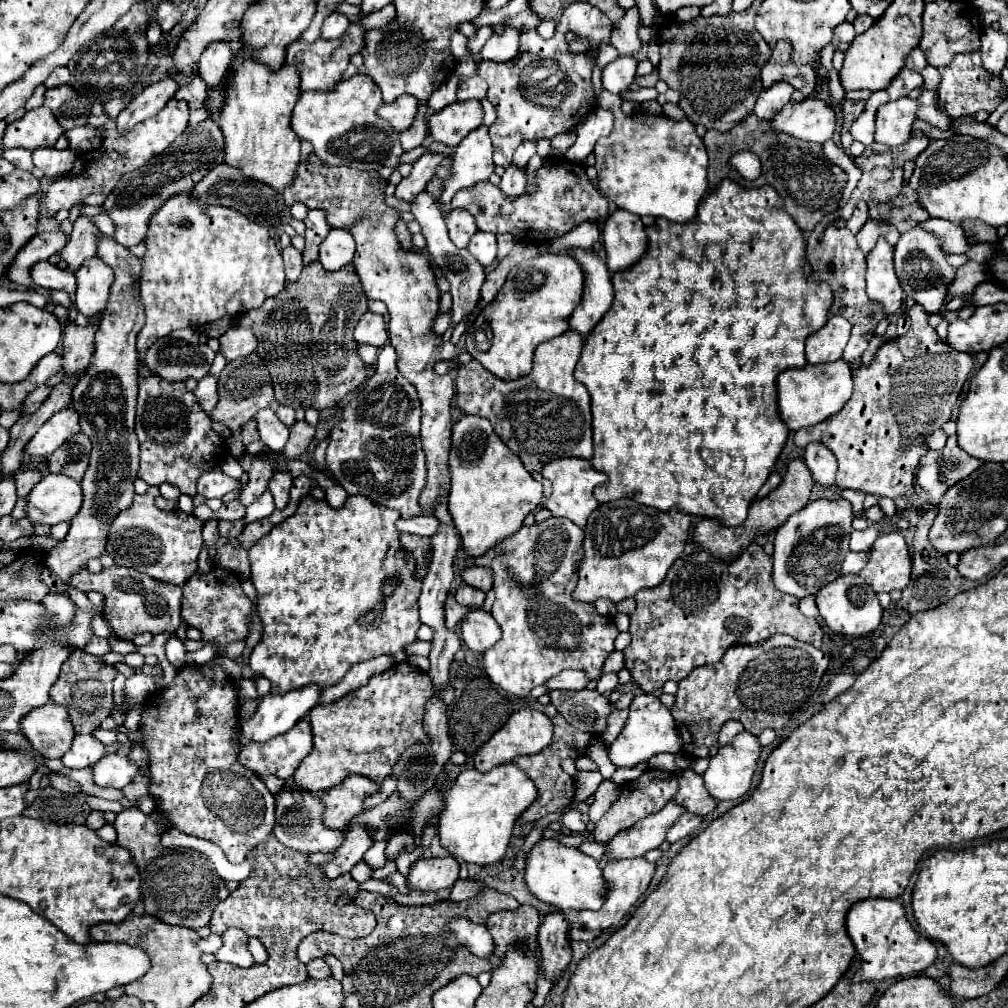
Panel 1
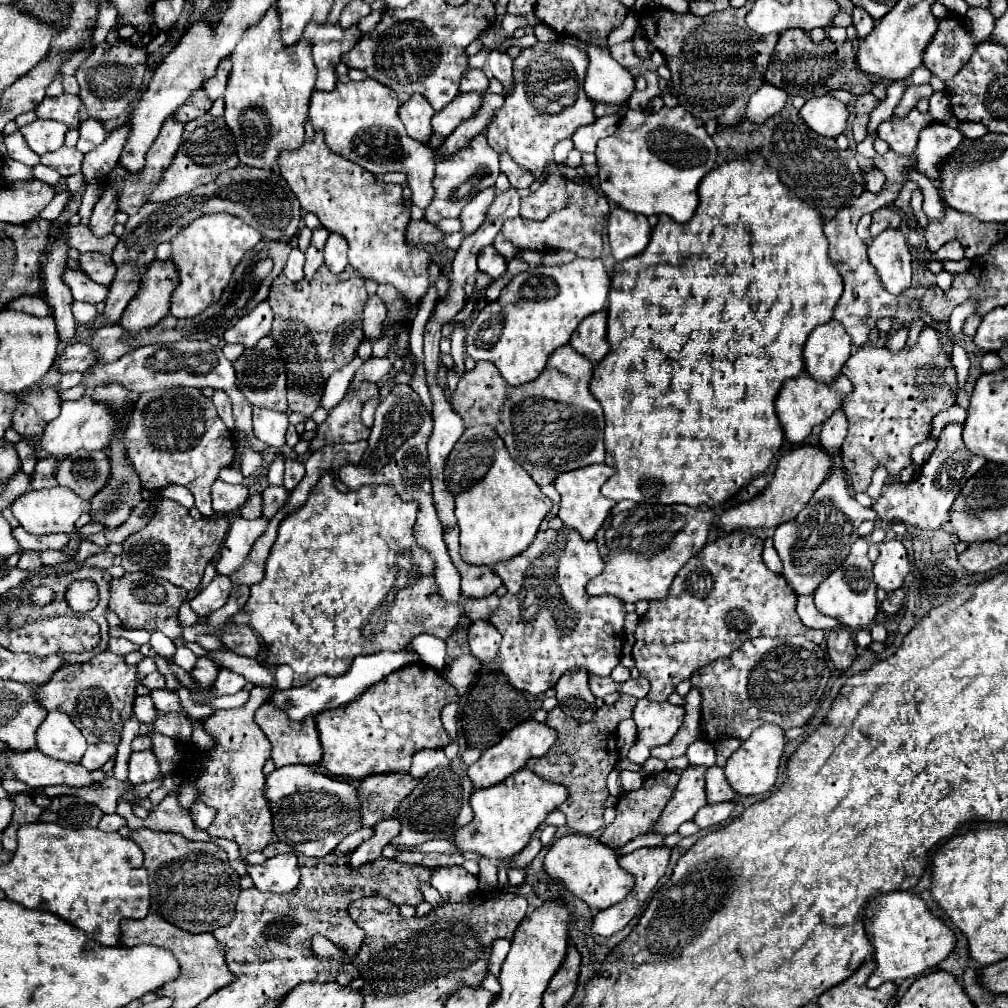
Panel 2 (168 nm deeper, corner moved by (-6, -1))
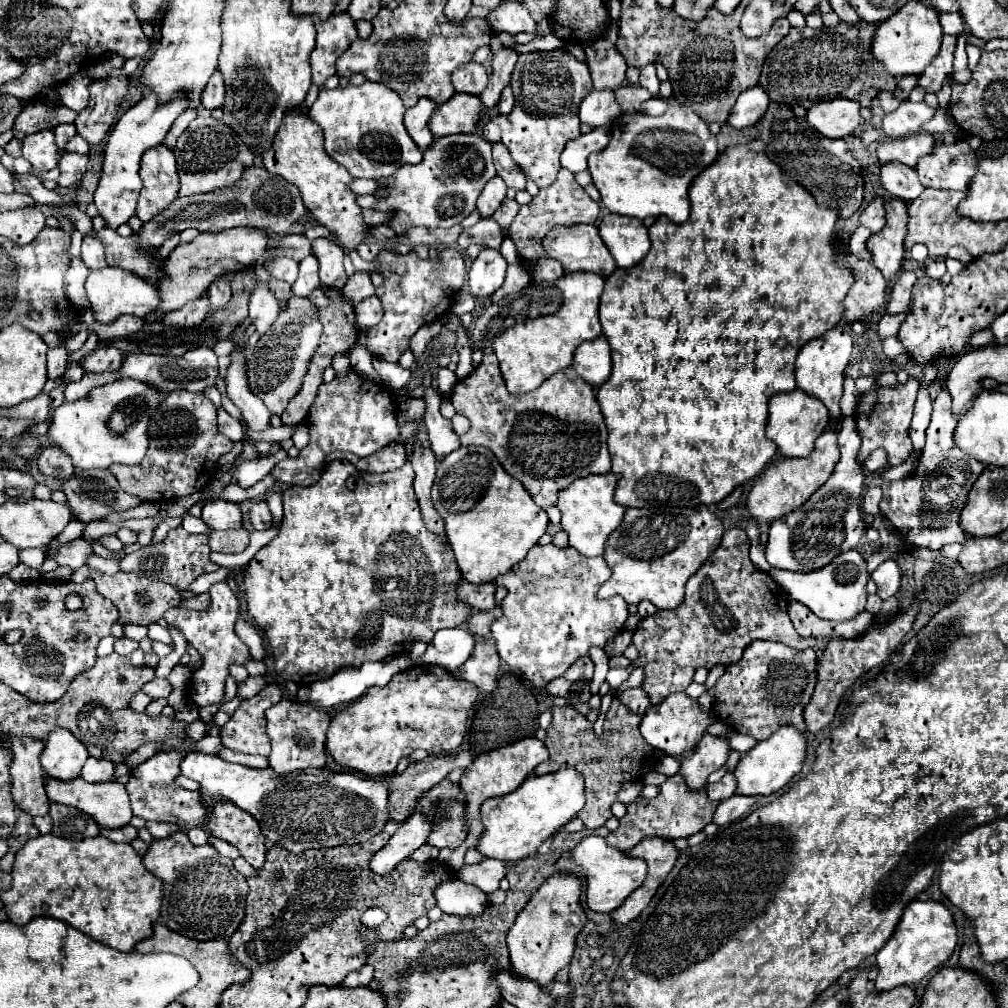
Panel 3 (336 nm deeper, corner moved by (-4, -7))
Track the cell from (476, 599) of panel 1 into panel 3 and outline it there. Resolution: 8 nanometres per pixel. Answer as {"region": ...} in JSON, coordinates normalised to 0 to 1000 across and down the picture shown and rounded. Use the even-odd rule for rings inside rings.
{"region":[[[497,602],[489,604],[489,606],[473,606],[467,610],[465,614],[465,626],[477,634],[487,632],[487,618],[497,612]]]}

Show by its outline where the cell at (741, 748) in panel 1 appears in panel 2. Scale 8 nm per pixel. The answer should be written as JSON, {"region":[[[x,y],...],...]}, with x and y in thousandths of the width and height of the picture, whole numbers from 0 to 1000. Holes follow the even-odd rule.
{"region":[[[761,717],[761,719],[755,719],[753,723],[749,723],[747,729],[741,735],[737,735],[737,739],[721,753],[721,759],[717,763],[727,785],[735,791],[755,789],[755,787],[765,785],[769,779],[769,773],[771,773],[771,761],[773,761],[773,753],[777,747],[777,739],[779,739],[779,733],[777,733],[777,725],[773,721]]]}

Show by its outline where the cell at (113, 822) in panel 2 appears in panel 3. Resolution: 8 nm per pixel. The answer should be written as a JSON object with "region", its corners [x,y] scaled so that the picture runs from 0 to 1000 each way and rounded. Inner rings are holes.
{"region":[[[124,818],[124,820],[120,820],[120,822],[100,822],[100,828],[102,830],[108,830],[110,834],[114,834],[114,836],[130,836],[132,832],[136,832],[138,828],[136,828],[136,822],[132,820],[132,818]]]}

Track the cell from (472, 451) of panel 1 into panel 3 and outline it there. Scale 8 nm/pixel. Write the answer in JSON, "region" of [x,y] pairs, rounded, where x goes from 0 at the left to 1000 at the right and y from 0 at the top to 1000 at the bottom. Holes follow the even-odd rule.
{"region":[[[471,441],[455,443],[439,457],[436,457],[428,485],[428,497],[441,519],[441,529],[451,549],[457,572],[465,578],[489,578],[495,570],[509,564],[515,557],[521,555],[525,545],[533,541],[533,537],[537,535],[537,531],[543,527],[545,521],[543,509],[531,501],[525,489],[521,489],[519,481],[509,477],[509,473],[501,469],[493,453],[481,443],[471,443]]]}

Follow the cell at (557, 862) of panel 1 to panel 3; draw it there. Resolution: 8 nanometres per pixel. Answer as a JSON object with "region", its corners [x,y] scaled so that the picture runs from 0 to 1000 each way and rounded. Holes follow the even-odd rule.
{"region":[[[584,828],[580,830],[566,846],[566,850],[576,858],[578,868],[584,872],[582,876],[582,890],[584,898],[592,906],[608,906],[638,874],[642,868],[642,856],[638,852],[624,850],[622,846],[608,842],[600,836],[598,830]]]}

